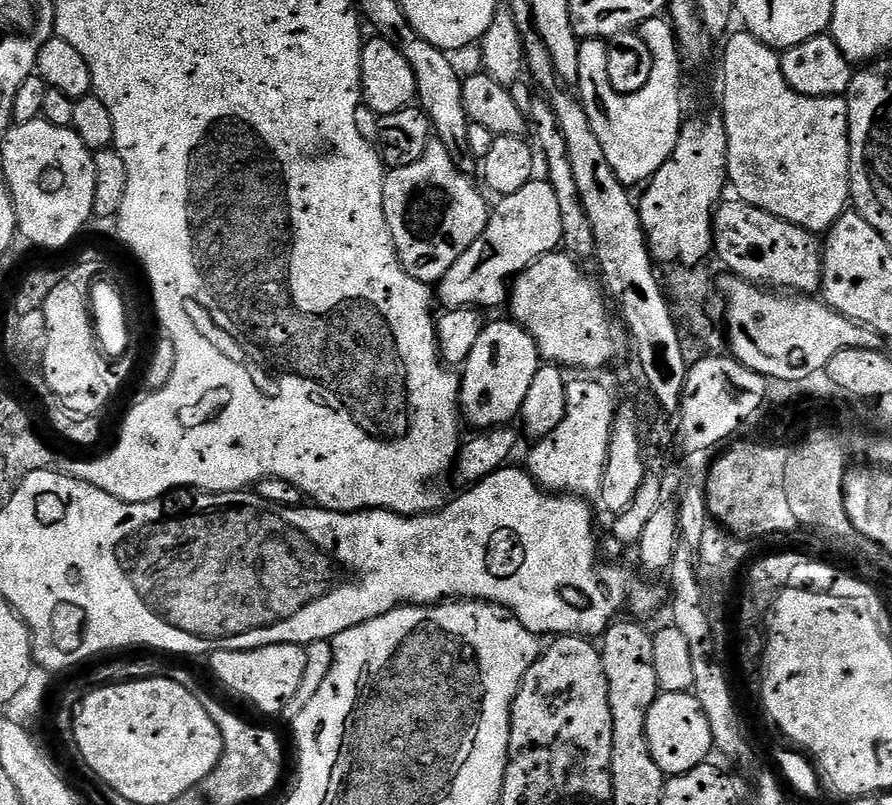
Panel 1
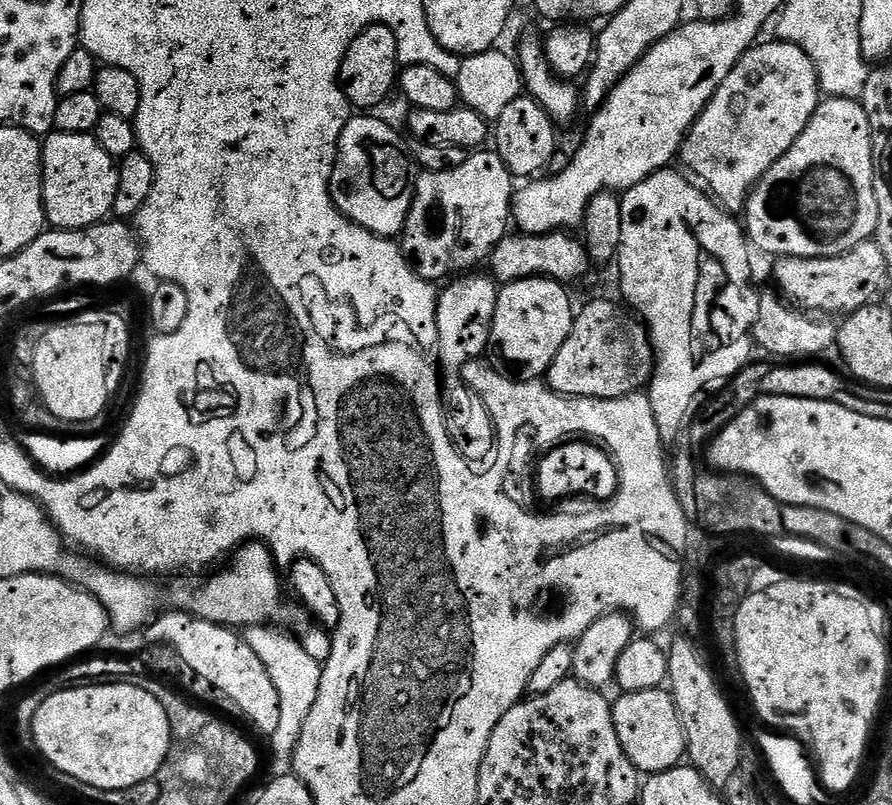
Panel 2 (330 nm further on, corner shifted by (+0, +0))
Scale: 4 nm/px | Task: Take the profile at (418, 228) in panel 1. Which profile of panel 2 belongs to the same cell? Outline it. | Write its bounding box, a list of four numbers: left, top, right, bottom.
[402,151,514,282]

